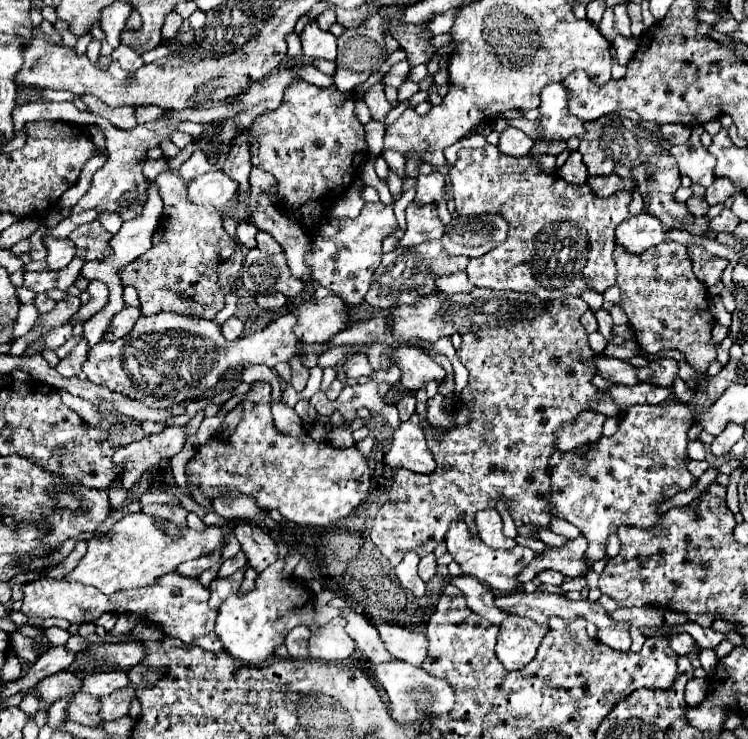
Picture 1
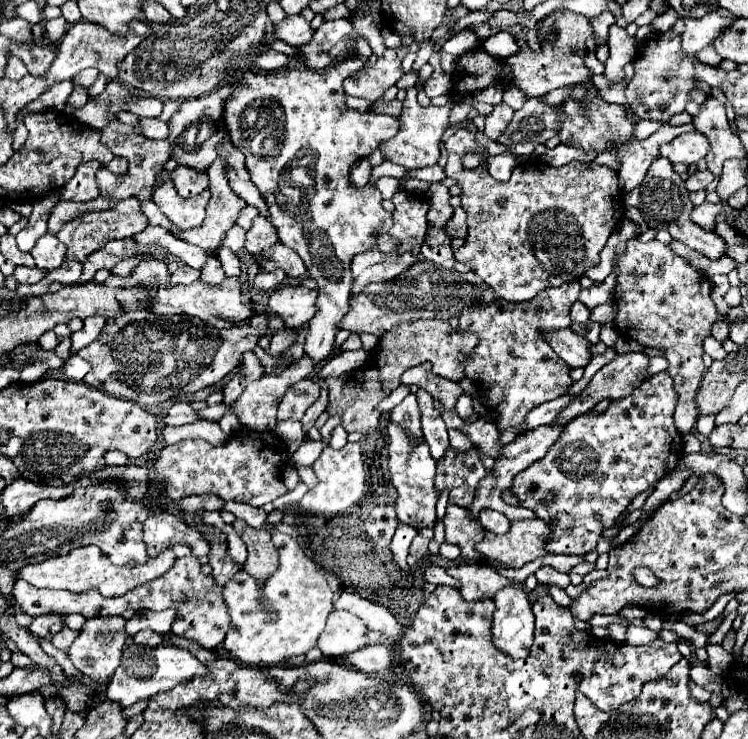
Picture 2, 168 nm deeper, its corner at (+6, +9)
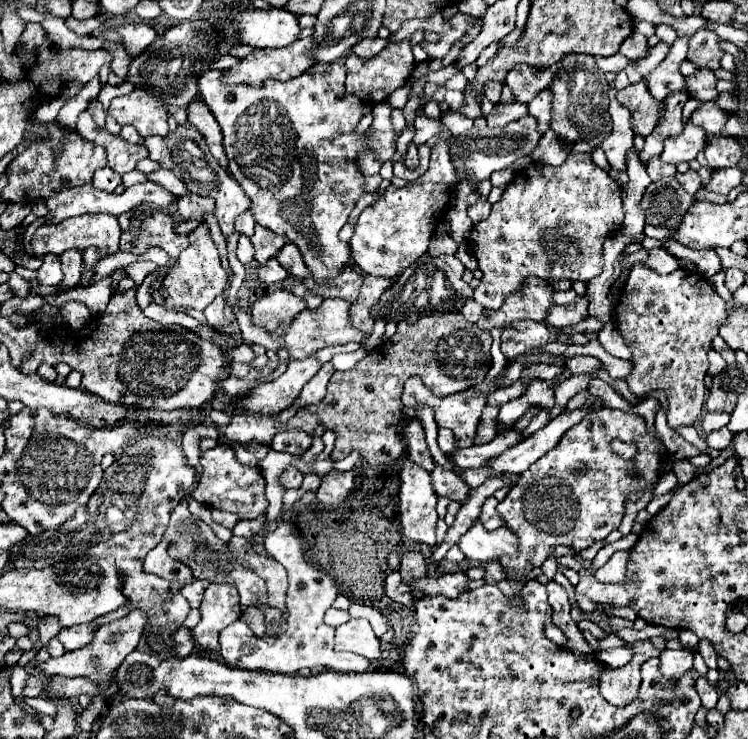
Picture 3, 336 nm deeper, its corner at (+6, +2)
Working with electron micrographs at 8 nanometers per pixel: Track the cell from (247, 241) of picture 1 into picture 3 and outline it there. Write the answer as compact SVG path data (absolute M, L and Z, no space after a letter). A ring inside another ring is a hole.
M242 212L242 216L238 216L234 228L244 234L244 236L252 236L254 234L254 218L250 212Z

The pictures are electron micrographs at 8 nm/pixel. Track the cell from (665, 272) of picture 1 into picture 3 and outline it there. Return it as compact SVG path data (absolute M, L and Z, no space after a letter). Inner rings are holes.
M640 262L634 264L632 272L628 274L628 280L624 284L624 290L614 306L614 324L620 336L624 338L626 346L632 350L630 362L632 372L626 376L628 386L634 394L644 396L652 390L664 390L668 396L668 426L676 430L684 424L694 424L702 412L704 400L706 400L706 388L704 388L704 376L708 372L708 352L712 350L712 340L718 336L718 328L722 320L726 320L726 302L716 294L716 290L708 284L708 280L698 272L686 272L682 268L660 276L648 268L644 268Z

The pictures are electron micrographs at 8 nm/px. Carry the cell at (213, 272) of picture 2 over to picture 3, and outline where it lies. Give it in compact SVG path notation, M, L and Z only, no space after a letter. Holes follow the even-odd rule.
M200 224L190 234L190 246L180 252L178 264L168 270L166 278L162 280L160 294L164 298L164 308L174 312L188 312L188 310L204 310L218 294L222 294L226 284L226 272L220 264L220 256L216 244L210 238L208 224Z

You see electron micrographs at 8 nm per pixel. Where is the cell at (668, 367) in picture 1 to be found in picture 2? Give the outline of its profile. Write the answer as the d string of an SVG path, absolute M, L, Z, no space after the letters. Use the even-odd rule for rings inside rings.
M622 353L616 355L608 365L604 365L590 381L590 385L582 391L582 397L576 399L570 407L566 407L556 423L564 425L570 419L588 413L602 399L622 399L628 397L642 381L646 381L648 373L648 355L644 353Z

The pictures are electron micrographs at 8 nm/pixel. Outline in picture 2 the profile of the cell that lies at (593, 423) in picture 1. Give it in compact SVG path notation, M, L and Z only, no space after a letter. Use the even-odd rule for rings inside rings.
M558 423L540 425L538 429L532 429L530 433L524 433L524 435L520 435L518 439L514 439L510 445L506 445L506 447L502 449L502 455L496 459L494 471L492 471L492 473L488 473L488 475L480 481L480 487L478 487L476 499L474 499L474 503L470 505L472 515L474 515L474 517L478 517L478 511L480 511L480 509L484 509L484 507L492 507L492 509L496 509L496 511L506 513L510 521L537 518L536 514L529 509L524 507L510 507L510 505L506 505L506 503L504 503L504 499L502 499L502 493L504 493L506 489L510 489L512 479L514 479L514 475L516 475L516 473L524 471L528 465L532 465L534 461L542 459L542 457L548 453L548 449L554 445L554 441L556 441L556 437L562 433L562 429L564 429L564 425L558 425Z

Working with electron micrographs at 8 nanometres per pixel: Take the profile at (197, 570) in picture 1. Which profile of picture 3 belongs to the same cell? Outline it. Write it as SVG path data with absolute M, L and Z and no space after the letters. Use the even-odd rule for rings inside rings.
M162 540L154 550L148 552L146 560L144 560L144 572L148 574L156 574L168 582L180 582L190 584L192 582L192 572L190 568L186 568L186 564L172 560L166 552L166 540Z

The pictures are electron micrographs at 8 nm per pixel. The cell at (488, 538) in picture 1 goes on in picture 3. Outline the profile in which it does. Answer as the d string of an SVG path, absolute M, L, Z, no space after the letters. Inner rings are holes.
M490 496L490 498L484 502L484 506L482 506L480 522L482 522L482 526L484 526L486 530L496 530L498 526L504 524L502 518L498 516L498 512L496 512L496 506L498 506L498 500L496 500L494 496Z

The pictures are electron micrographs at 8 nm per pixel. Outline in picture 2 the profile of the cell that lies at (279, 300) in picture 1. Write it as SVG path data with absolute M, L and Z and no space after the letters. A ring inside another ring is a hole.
M276 269L276 271L272 271L272 273L258 273L258 275L254 277L254 285L256 285L260 291L270 293L270 291L276 291L276 289L282 285L284 277L286 277L286 273L284 273L282 269Z

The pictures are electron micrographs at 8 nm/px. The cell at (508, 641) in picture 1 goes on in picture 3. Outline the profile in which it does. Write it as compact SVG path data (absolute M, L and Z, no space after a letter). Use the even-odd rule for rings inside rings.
M604 406L586 416L586 420L574 424L556 448L520 474L518 484L512 486L508 496L498 504L498 514L502 514L504 526L518 536L518 556L504 556L500 560L512 574L510 580L514 582L532 568L542 566L558 544L580 552L594 542L604 540L620 526L628 494L658 482L656 468L662 466L664 454L664 444L646 432L642 416ZM614 438L636 442L638 454L632 460L616 456L610 450ZM630 468L638 468L638 476L630 476Z

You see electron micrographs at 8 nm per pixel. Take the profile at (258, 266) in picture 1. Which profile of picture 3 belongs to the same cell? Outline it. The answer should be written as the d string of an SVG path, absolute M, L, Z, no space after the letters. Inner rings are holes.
M288 242L288 244L276 254L276 258L278 258L278 262L280 262L292 276L296 276L296 278L300 278L300 280L304 280L304 278L310 276L310 270L306 268L306 262L302 260L302 254L298 252L298 246L294 246L294 244Z

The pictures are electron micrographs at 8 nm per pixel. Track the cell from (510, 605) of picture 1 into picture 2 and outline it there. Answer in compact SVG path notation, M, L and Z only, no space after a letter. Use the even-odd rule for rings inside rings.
M478 563L452 565L446 571L460 581L460 589L458 591L462 593L462 597L466 601L480 601L482 597L494 599L494 593L498 593L498 589L502 589L506 585L520 585L524 589L524 593L528 595L530 605L538 599L538 593L534 593L532 589L528 589L522 581L508 579L508 577L496 573L488 565L478 565Z

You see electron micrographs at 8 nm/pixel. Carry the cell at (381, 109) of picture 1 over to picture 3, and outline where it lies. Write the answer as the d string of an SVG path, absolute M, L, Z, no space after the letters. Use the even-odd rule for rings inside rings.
M402 40L402 42L388 42L386 48L368 58L368 60L362 60L358 58L354 52L350 52L346 56L346 70L348 70L348 76L346 76L346 90L354 96L358 96L360 100L364 100L366 104L378 104L378 102L384 102L394 90L398 90L400 86L404 86L410 76L412 76L412 70L414 70L414 56L412 56L412 44L410 40Z

